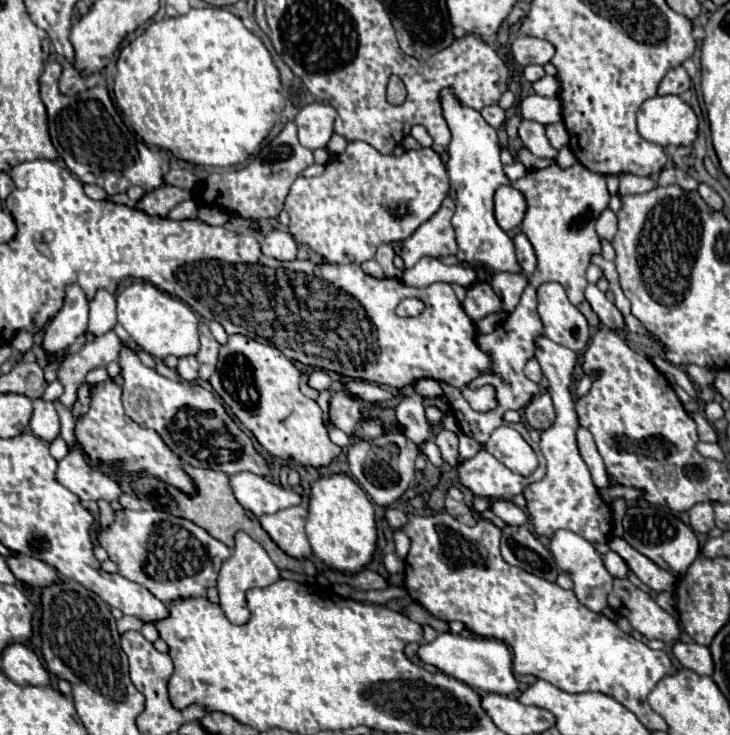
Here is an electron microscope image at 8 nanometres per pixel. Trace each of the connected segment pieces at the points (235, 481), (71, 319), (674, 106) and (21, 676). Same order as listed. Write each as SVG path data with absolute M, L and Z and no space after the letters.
M250 472L236 474L234 478L230 478L230 484L236 500L256 516L276 514L282 508L300 504L300 494L296 494L294 490L276 486Z
M78 284L66 288L64 306L50 320L44 334L44 350L48 354L66 350L88 328L88 298Z
M654 96L638 110L640 136L660 146L690 146L696 128L698 118L680 96Z
M18 642L4 648L2 670L16 684L50 684L50 674L38 656Z

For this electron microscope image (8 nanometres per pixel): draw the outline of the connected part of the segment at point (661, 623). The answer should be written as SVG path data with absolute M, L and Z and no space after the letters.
M614 578L608 604L614 612L628 618L634 630L650 640L656 638L662 642L676 642L680 638L680 628L674 616L662 610L648 592L636 588L626 578Z

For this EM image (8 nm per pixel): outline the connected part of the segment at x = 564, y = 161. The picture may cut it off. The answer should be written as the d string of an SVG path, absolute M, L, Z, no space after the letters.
M564 146L564 148L558 152L558 156L556 156L556 164L558 164L560 168L570 168L570 166L576 164L576 156L572 156L572 152L570 152L568 146Z

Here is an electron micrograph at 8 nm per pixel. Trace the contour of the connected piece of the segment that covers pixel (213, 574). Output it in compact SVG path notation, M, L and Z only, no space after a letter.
M122 510L110 528L100 528L98 538L124 578L148 588L158 600L168 604L172 598L204 596L216 584L218 570L230 556L230 548L212 538L204 528L160 510Z

